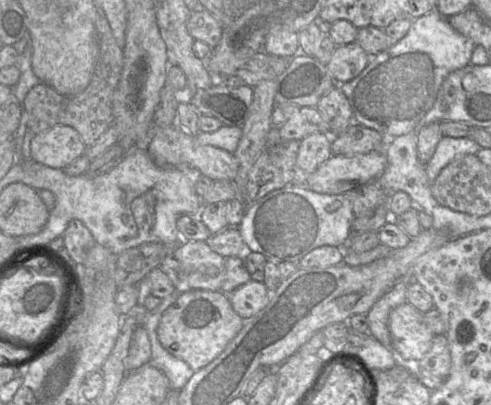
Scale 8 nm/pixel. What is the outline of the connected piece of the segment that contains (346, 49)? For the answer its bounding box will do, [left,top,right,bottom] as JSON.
[326,41,369,85]

